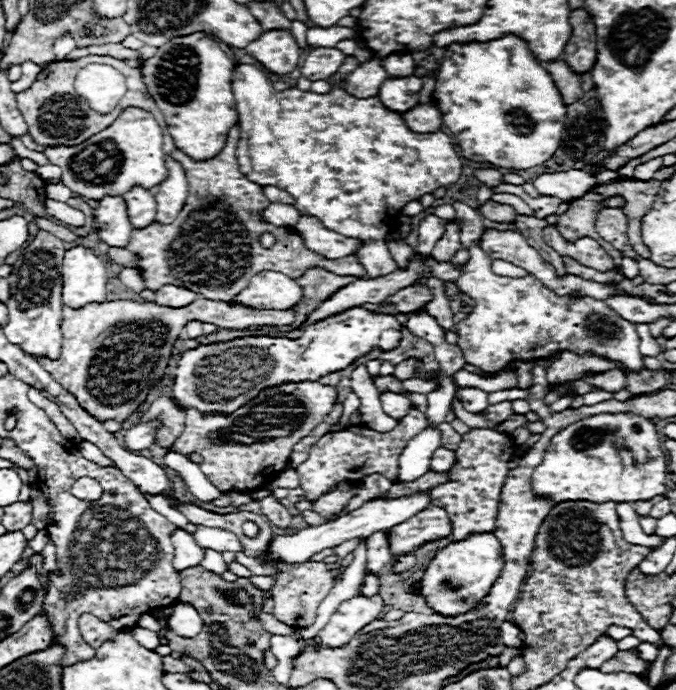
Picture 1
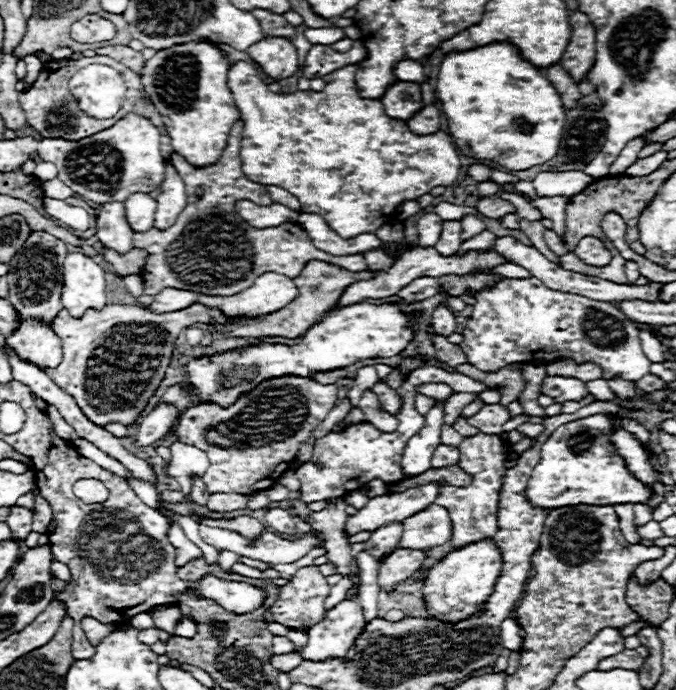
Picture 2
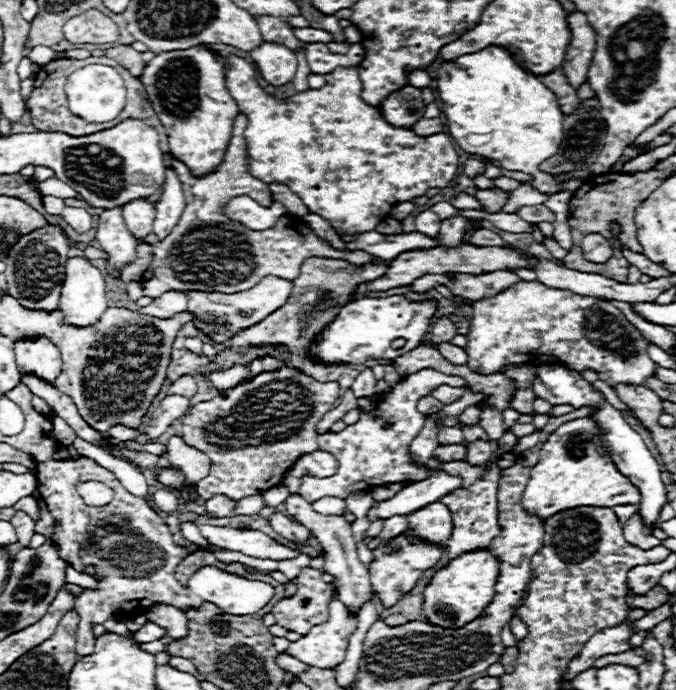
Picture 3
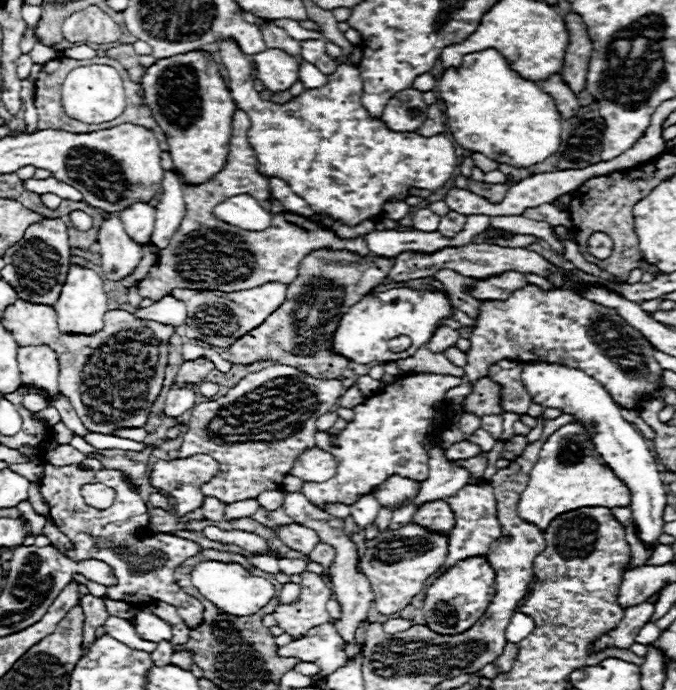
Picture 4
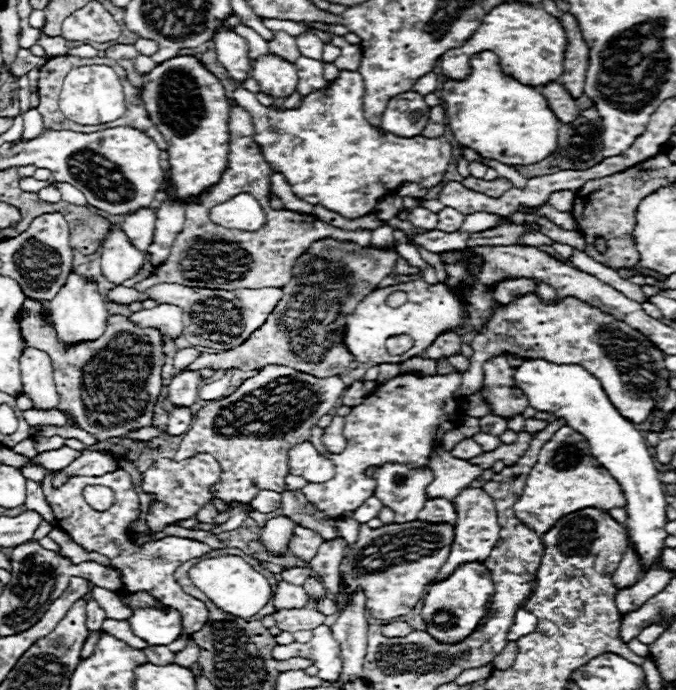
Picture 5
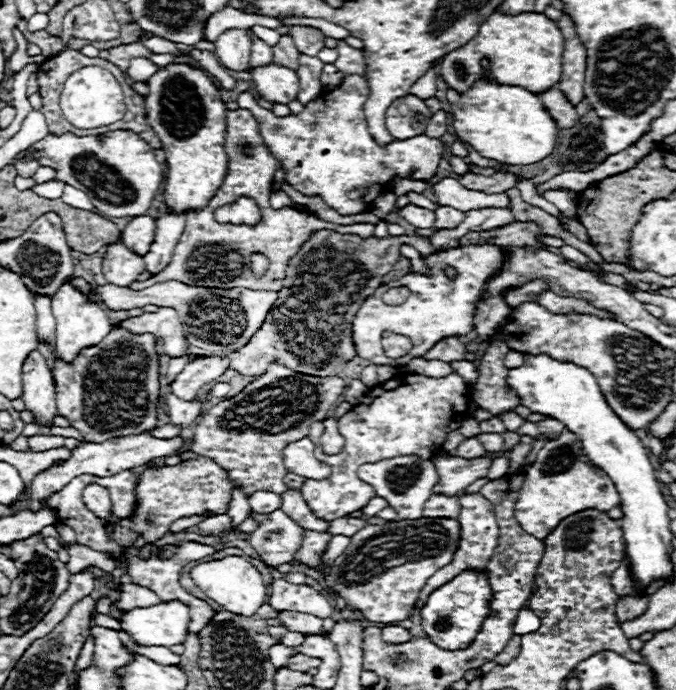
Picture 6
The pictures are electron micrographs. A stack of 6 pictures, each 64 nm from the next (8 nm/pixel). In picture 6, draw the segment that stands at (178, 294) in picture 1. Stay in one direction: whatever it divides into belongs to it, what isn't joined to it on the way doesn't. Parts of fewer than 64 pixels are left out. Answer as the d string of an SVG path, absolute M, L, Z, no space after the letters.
M160 308L156 314L128 318L118 326L132 334L154 334L162 340L162 350L170 358L180 358L190 352L182 332L182 322L178 320L178 314L172 308Z

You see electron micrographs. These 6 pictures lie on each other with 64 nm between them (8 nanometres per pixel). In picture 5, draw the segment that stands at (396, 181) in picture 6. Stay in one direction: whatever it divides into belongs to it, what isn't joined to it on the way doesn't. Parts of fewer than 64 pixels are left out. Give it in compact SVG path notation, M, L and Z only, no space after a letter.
M404 182L400 185L396 194L400 197L410 196L414 198L424 198L428 189L420 186L418 183Z

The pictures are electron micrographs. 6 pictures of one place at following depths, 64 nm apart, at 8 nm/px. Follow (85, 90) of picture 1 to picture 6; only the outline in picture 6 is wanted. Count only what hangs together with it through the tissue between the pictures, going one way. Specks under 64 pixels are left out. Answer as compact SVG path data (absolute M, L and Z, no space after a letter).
M88 66L68 76L62 96L60 96L60 108L72 126L84 128L84 130L114 124L122 120L126 112L126 106L122 100L122 88L118 80L108 70L98 68L98 66Z

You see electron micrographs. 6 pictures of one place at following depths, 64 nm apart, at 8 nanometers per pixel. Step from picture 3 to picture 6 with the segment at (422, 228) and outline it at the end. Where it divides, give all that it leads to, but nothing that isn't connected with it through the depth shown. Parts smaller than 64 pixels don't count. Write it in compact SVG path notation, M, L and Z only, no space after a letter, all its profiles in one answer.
M406 204L404 208L398 210L398 214L412 226L416 228L432 228L434 226L434 212L432 210L426 210L426 208L420 208L416 204Z

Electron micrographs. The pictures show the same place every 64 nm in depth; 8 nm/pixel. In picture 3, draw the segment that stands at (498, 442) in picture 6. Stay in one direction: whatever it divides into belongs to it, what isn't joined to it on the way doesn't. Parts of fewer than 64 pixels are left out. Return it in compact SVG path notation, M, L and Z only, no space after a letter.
M460 426L460 428L462 428L462 432L464 432L464 436L466 436L466 442L474 442L474 440L490 440L490 436L488 436L480 426L470 426L470 428Z

